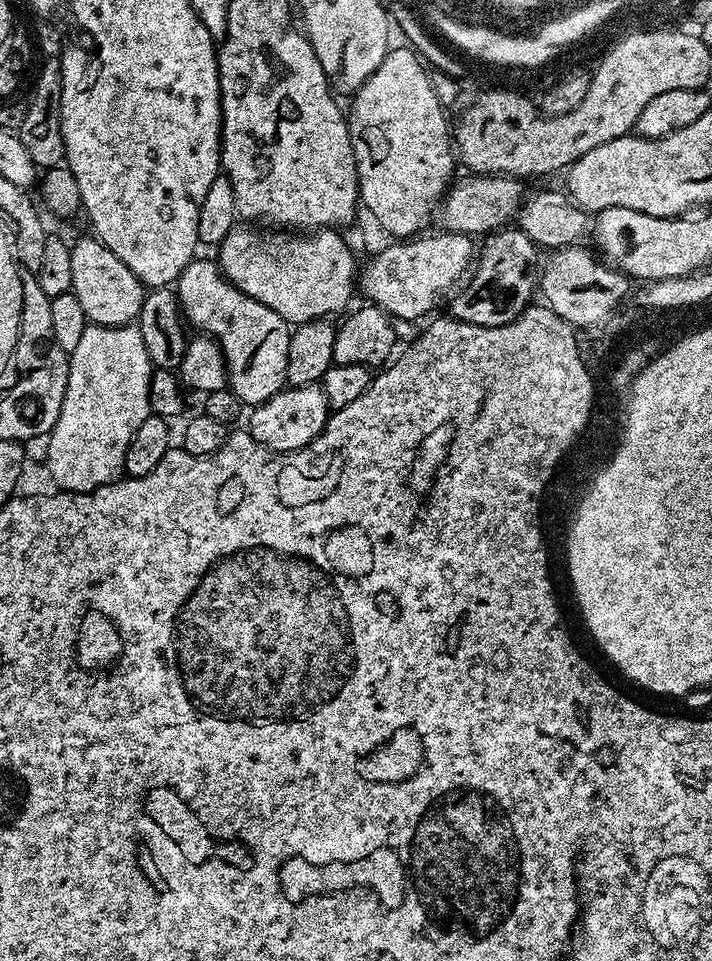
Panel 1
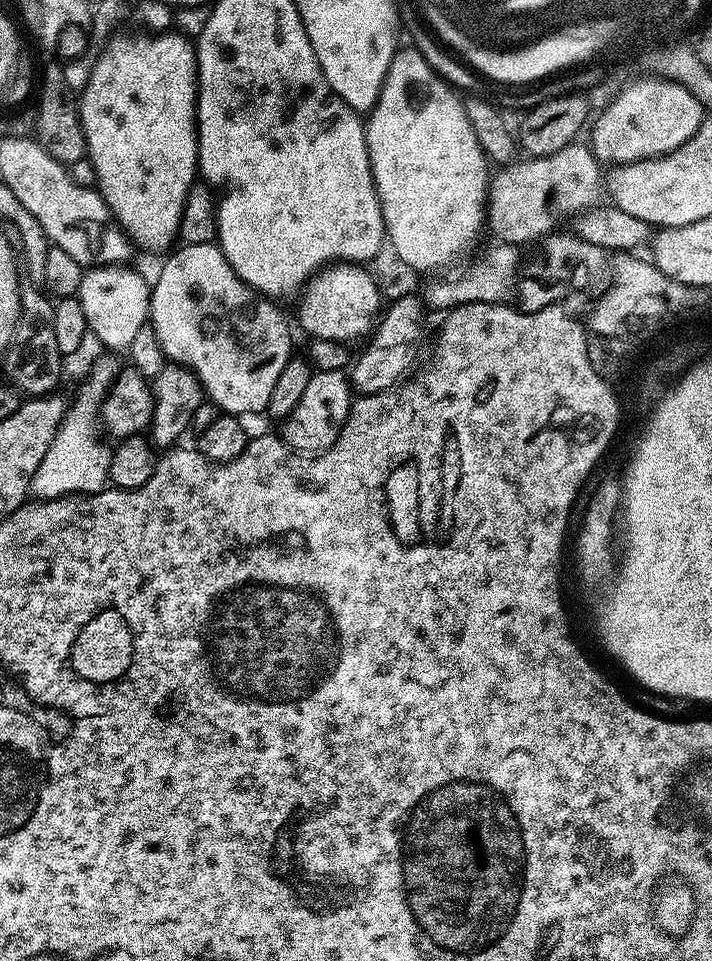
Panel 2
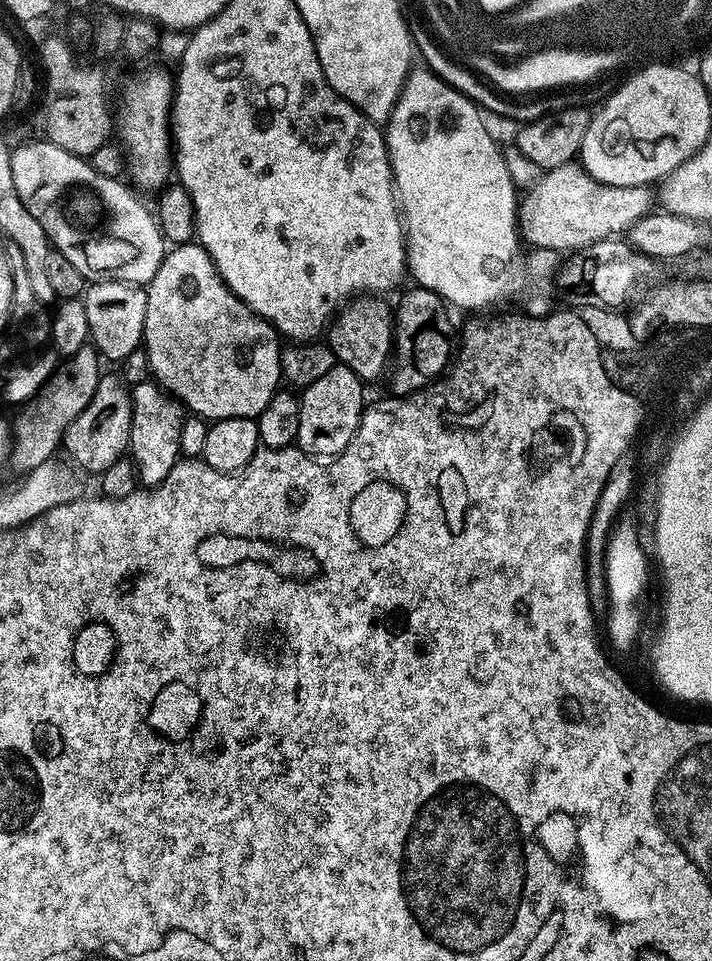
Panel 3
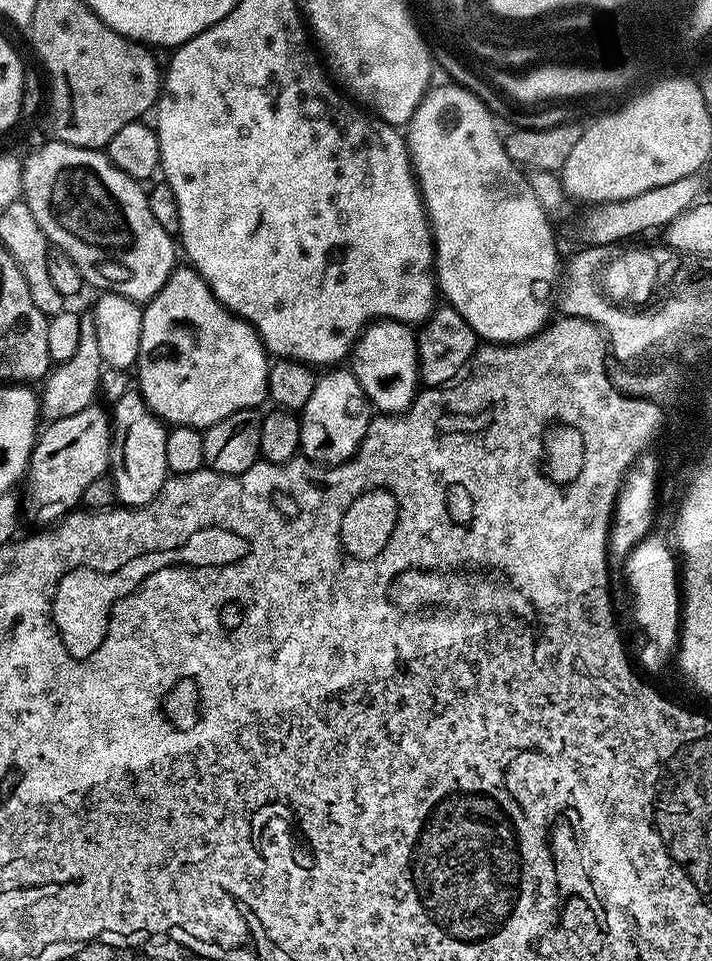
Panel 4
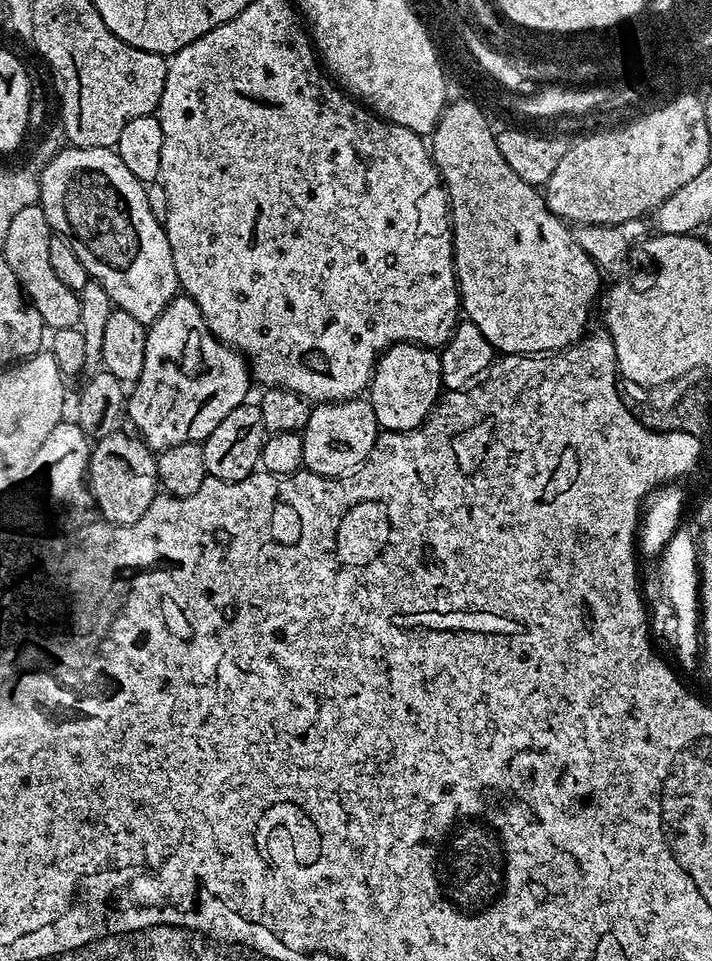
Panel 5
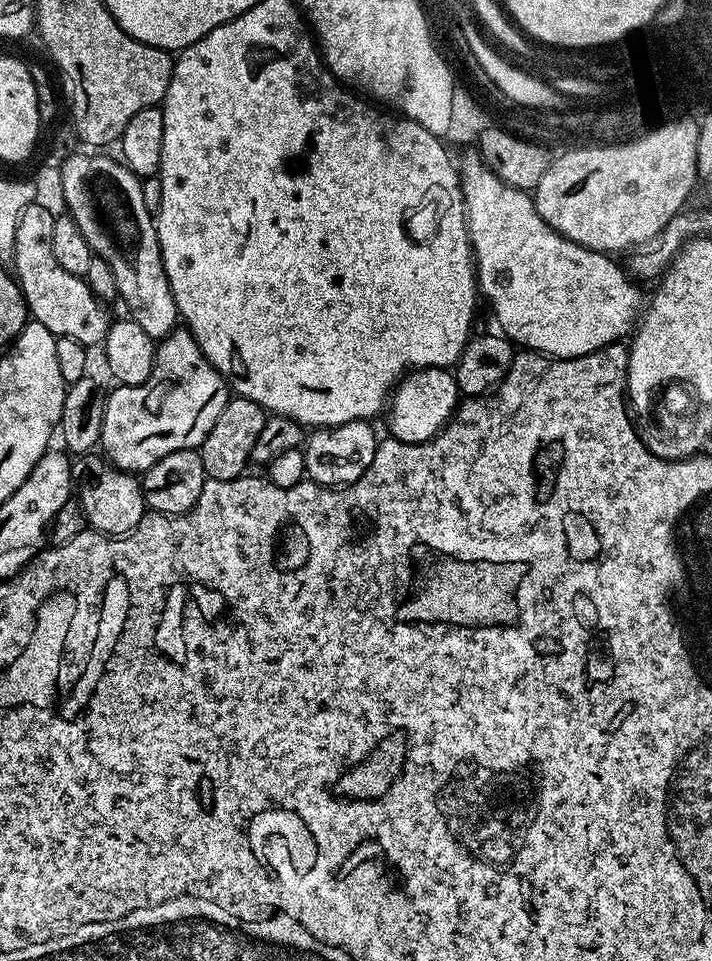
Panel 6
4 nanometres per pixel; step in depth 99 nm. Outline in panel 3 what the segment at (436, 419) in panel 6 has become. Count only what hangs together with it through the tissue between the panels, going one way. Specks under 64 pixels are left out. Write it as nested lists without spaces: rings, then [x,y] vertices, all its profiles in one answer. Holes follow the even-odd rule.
[[[372,294],[353,299],[340,309],[326,332],[326,343],[337,361],[365,382],[378,379],[383,372],[385,375],[394,352],[394,308],[384,300]]]

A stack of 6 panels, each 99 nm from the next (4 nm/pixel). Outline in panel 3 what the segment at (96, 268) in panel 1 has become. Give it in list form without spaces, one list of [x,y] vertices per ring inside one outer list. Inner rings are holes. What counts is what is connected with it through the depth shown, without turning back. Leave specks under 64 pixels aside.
[[[97,280],[85,287],[82,299],[86,306],[86,319],[90,322],[88,335],[105,361],[123,362],[135,348],[141,347],[148,301],[147,291],[143,287],[117,280]]]

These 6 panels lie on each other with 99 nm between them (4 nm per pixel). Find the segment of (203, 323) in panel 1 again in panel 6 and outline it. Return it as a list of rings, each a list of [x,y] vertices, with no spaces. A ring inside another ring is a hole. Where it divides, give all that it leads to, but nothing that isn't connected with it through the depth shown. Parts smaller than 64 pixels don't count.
[[[184,326],[159,341],[156,361],[146,382],[113,389],[104,400],[99,447],[121,472],[133,474],[147,472],[166,454],[174,454],[174,450],[199,449],[230,399],[228,381],[204,357],[198,342]]]

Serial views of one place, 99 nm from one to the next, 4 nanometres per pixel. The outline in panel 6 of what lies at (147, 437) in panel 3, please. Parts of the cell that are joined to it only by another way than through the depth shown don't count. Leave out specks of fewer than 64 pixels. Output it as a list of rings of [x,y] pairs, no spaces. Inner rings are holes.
[[[100,454],[77,455],[72,460],[74,496],[80,502],[91,531],[100,532],[103,536],[127,536],[140,525],[140,519],[146,514],[144,490],[133,473],[121,472],[115,466],[104,468],[104,464],[105,457]]]

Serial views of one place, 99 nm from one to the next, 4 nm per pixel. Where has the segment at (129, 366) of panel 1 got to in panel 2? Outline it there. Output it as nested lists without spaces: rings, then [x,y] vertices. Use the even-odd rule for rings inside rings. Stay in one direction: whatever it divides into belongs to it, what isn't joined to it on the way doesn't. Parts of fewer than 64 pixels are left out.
[[[104,364],[101,368],[96,368],[89,378],[88,384],[80,388],[80,393],[76,396],[76,401],[67,405],[64,413],[64,420],[60,424],[60,429],[54,434],[54,442],[50,442],[50,450],[46,450],[46,458],[42,458],[42,466],[32,479],[31,495],[37,500],[57,500],[59,496],[79,496],[81,494],[91,494],[103,492],[109,487],[110,481],[108,471],[110,470],[110,460],[112,458],[112,448],[104,445],[100,441],[102,436],[101,409],[106,397],[106,393],[113,380],[118,375],[118,368],[112,364]]]

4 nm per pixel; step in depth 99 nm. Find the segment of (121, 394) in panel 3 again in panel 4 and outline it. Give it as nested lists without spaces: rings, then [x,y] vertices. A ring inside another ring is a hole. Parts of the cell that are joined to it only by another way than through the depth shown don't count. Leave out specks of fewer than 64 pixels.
[[[94,402],[86,410],[78,410],[78,414],[70,414],[70,418],[53,420],[47,425],[48,429],[39,433],[36,447],[32,449],[32,458],[28,462],[26,485],[28,496],[40,508],[56,508],[59,504],[76,506],[84,499],[86,486],[109,471],[108,459],[114,456],[114,424]]]

